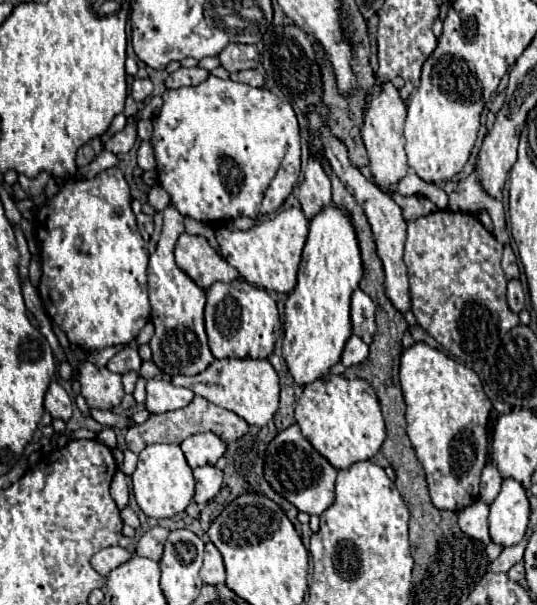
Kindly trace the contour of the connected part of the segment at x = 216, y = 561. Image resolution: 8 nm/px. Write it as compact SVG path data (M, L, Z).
M208 542L206 544L206 554L204 554L204 566L200 572L204 584L222 584L226 574L224 574L224 562L222 562L222 554L218 552L218 548Z

